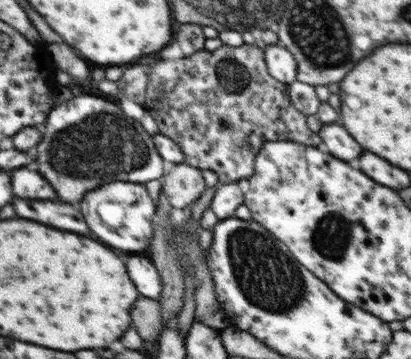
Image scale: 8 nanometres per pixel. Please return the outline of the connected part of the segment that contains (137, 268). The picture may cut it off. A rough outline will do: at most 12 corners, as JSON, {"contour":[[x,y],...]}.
{"contour":[[140,256],[126,262],[128,276],[146,298],[162,292],[157,268]]}

